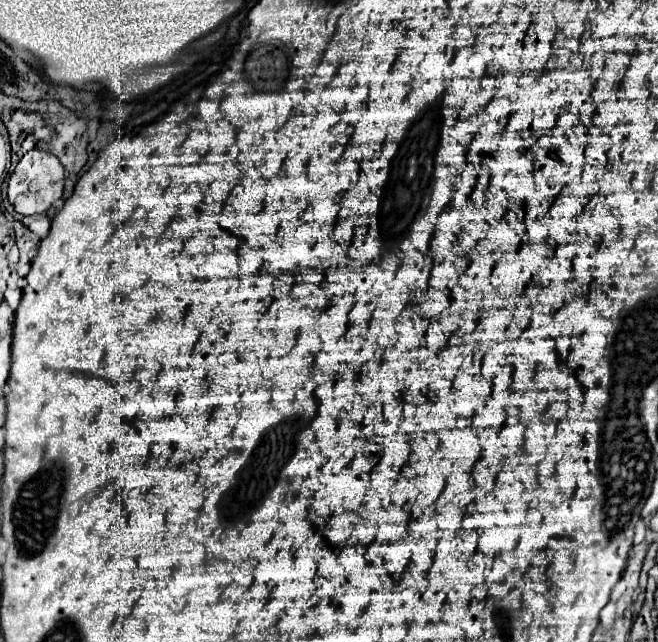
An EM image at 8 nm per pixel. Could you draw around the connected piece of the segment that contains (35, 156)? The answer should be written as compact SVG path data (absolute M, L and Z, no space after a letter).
M32 149L18 161L16 169L8 179L8 201L20 215L46 213L52 207L52 203L62 197L62 189L64 189L64 167L60 165L58 157L40 149Z

